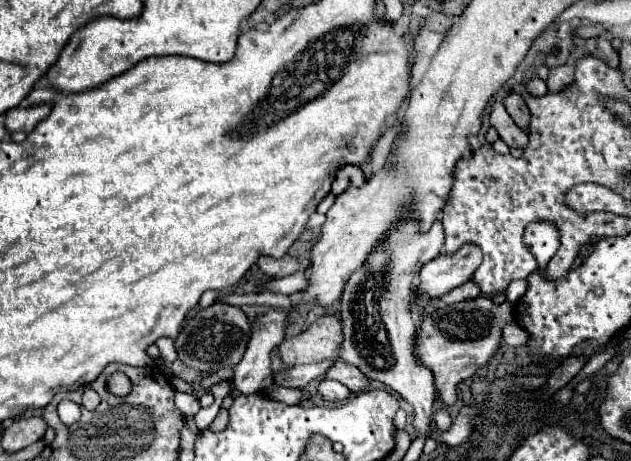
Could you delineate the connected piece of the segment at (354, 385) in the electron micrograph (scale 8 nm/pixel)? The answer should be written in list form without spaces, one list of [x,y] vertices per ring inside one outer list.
[[[335,362],[327,374],[325,374],[327,380],[337,380],[341,384],[345,384],[353,394],[359,394],[359,392],[365,392],[369,390],[369,380],[367,376],[353,364],[345,364],[345,362]]]

